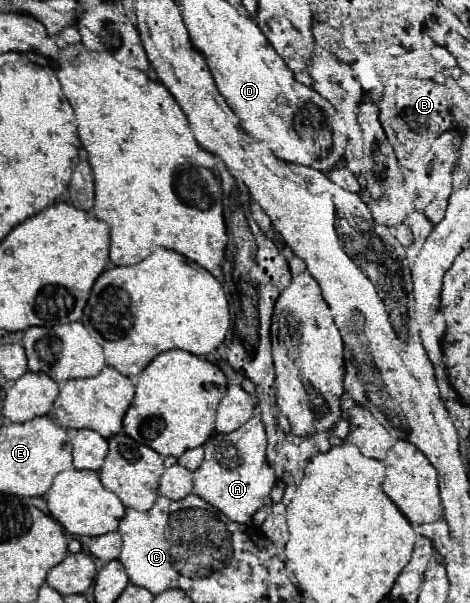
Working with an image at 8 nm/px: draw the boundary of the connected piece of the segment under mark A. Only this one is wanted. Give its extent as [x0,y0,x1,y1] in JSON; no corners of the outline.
[192,419,276,523]

